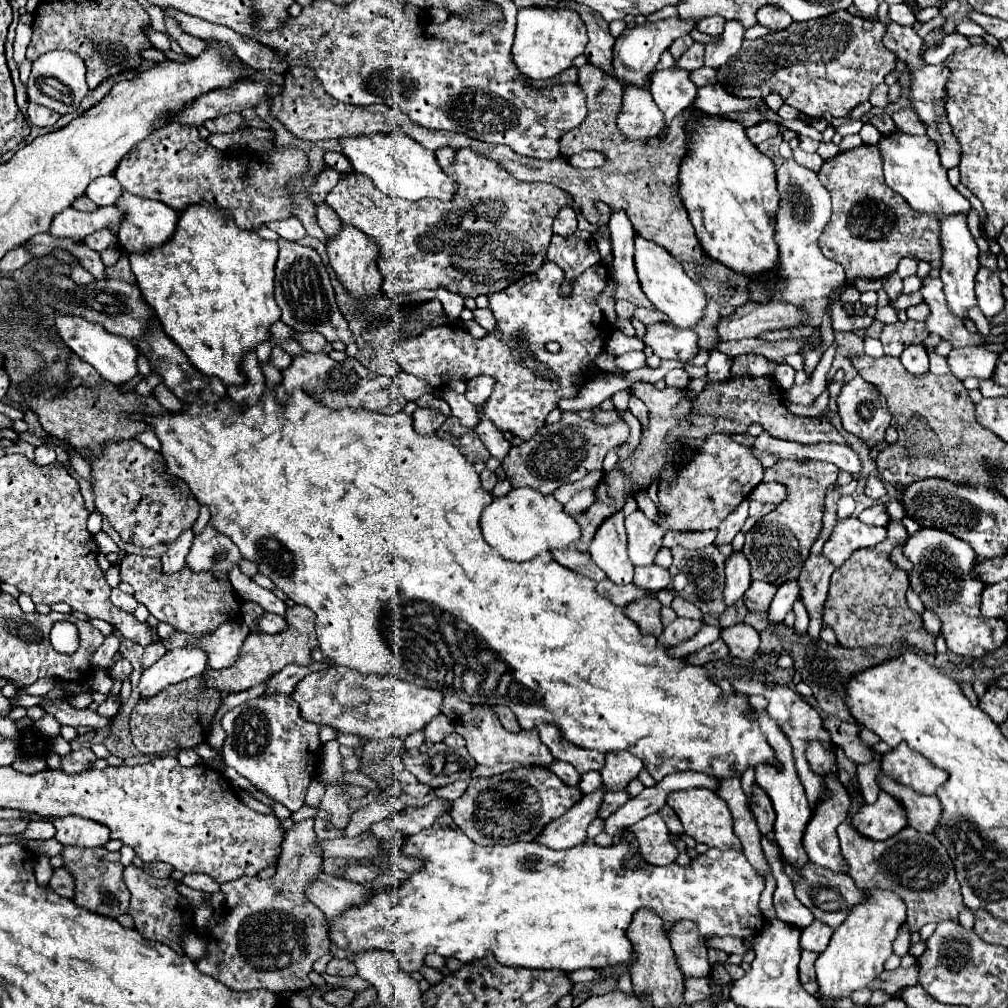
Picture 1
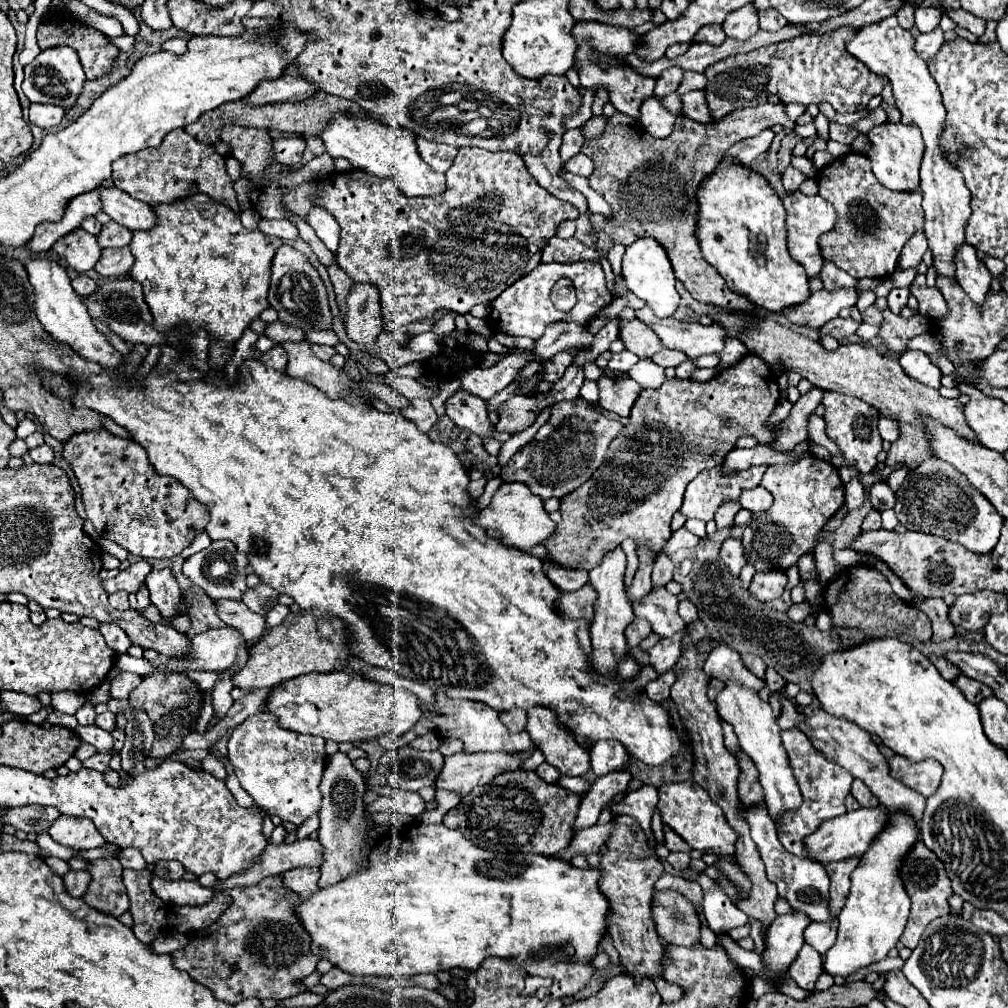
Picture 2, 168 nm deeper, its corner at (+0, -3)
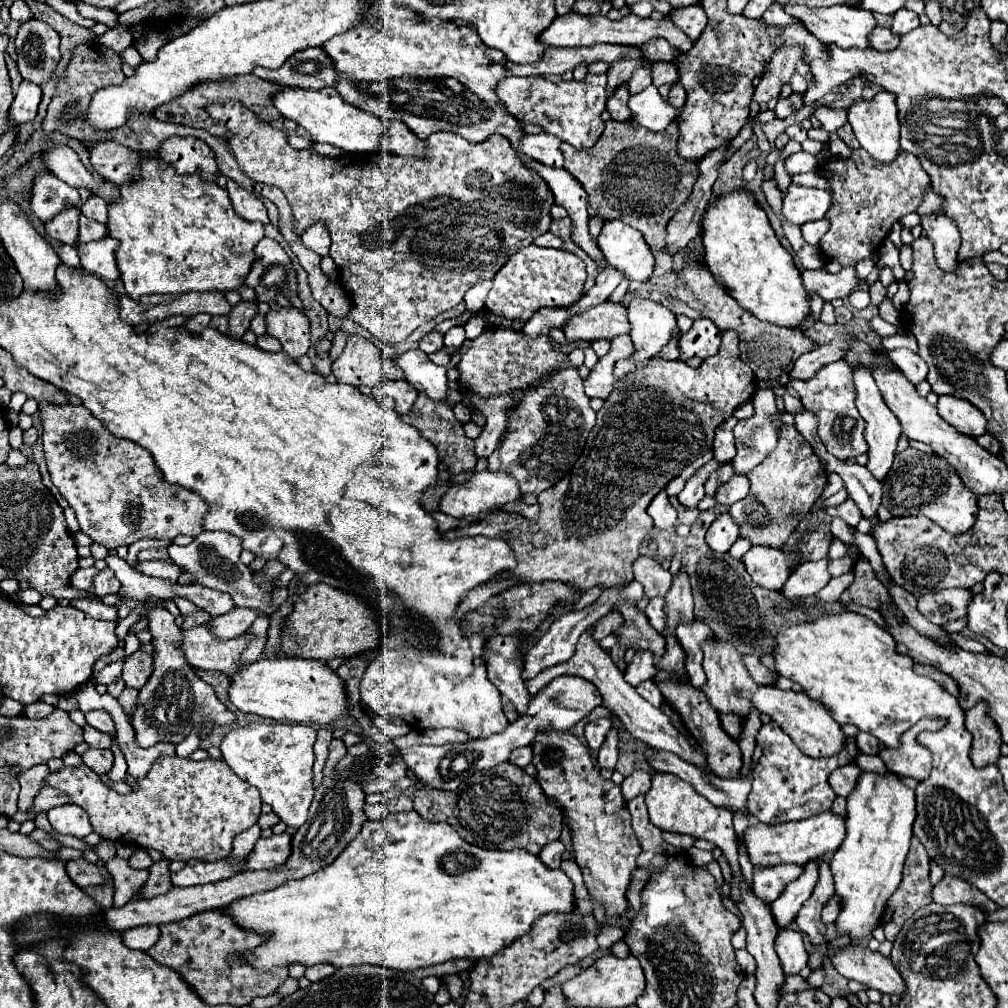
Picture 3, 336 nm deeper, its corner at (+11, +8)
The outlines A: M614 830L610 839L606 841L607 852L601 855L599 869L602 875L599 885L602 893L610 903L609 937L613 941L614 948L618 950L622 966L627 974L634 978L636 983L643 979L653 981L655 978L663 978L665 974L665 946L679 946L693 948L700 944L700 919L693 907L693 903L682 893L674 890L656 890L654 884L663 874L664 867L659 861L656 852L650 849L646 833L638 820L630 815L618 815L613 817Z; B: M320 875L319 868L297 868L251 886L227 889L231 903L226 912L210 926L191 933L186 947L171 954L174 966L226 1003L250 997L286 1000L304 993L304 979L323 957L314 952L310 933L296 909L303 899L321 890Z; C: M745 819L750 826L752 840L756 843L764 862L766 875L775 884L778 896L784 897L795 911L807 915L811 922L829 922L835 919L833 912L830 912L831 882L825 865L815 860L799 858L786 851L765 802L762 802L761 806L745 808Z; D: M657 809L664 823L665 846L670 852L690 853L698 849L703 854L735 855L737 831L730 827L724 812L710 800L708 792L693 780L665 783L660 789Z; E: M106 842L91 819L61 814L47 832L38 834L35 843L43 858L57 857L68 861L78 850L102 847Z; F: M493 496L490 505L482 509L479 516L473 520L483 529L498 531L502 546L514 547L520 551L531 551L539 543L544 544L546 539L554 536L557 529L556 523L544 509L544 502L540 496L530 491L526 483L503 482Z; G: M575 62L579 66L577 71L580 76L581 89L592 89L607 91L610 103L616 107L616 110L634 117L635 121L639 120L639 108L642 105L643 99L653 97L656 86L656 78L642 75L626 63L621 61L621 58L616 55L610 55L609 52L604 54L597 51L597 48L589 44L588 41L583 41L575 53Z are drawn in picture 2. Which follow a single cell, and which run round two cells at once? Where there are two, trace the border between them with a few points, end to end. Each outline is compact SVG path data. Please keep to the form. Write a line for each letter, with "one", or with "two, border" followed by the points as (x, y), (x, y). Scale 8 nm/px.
A: two, border (655, 891), (651, 900), (651, 914), (657, 935), (666, 944)
B: two, border (281, 876), (282, 881), (303, 898)
C: one
D: two, border (664, 825), (667, 824), (692, 849)
E: two, border (46, 832), (57, 842), (77, 850)
F: one
G: one

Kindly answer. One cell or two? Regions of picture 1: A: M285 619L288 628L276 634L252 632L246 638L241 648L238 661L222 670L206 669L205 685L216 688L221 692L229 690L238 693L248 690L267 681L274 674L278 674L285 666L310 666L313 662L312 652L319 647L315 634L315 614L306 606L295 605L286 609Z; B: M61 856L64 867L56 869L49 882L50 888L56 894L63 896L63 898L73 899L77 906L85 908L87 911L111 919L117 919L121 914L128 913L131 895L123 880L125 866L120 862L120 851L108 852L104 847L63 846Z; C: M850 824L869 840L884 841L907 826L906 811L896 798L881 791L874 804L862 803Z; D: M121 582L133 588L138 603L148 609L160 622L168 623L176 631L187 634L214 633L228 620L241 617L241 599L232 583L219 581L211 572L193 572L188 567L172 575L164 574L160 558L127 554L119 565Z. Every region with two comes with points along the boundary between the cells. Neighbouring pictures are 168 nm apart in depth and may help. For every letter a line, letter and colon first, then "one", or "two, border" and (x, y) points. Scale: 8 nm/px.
A: one
B: two, border (64, 866), (74, 879), (73, 898)
C: one
D: one

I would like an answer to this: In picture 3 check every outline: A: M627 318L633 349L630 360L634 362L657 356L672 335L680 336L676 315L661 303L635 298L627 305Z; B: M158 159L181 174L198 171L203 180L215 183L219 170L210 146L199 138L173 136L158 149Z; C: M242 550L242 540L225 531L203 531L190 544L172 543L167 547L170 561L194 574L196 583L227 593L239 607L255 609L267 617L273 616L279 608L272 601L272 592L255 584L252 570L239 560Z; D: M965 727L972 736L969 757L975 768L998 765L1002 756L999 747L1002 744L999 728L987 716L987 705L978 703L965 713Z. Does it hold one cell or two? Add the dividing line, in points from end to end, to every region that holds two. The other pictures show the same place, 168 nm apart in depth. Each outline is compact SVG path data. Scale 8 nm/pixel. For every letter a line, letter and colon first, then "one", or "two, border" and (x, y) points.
A: one
B: one
C: one
D: one

